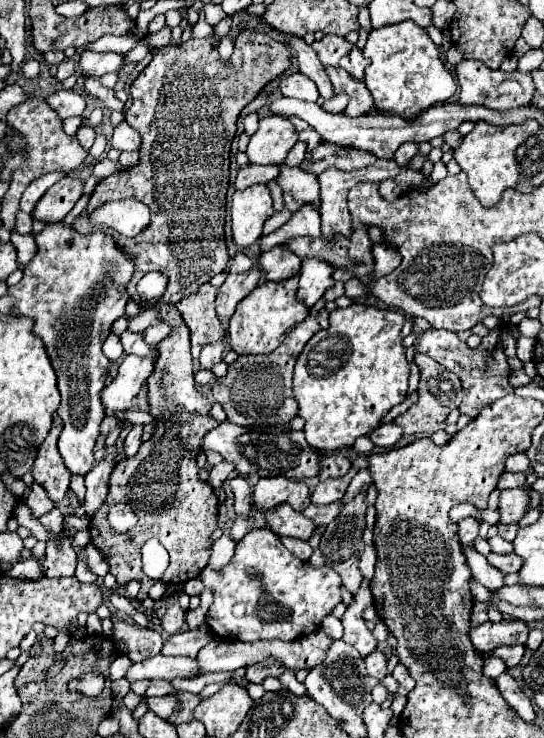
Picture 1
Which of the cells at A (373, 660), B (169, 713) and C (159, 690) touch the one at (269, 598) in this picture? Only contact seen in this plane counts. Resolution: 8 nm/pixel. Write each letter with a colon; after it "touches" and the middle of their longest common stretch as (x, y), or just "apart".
A: apart
B: apart
C: apart

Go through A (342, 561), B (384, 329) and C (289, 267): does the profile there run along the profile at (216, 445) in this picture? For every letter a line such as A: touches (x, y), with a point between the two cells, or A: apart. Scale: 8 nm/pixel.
A: apart
B: touches (307, 442)
C: apart

